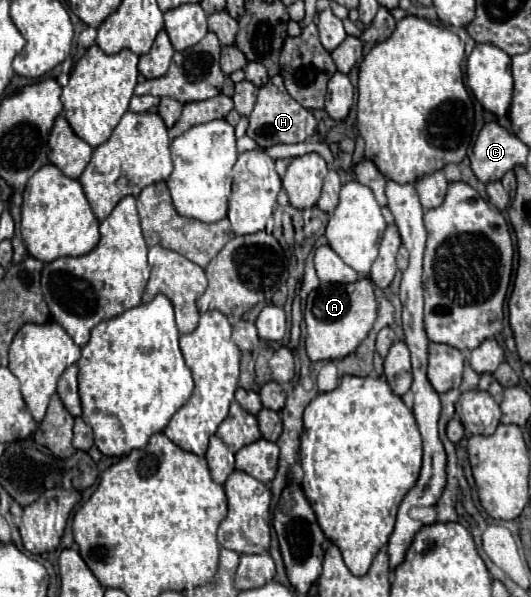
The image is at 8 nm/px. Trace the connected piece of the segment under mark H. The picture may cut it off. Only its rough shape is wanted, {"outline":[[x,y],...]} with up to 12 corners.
{"outline":[[281,75],[257,93],[247,135],[261,149],[301,143],[317,121]]}

